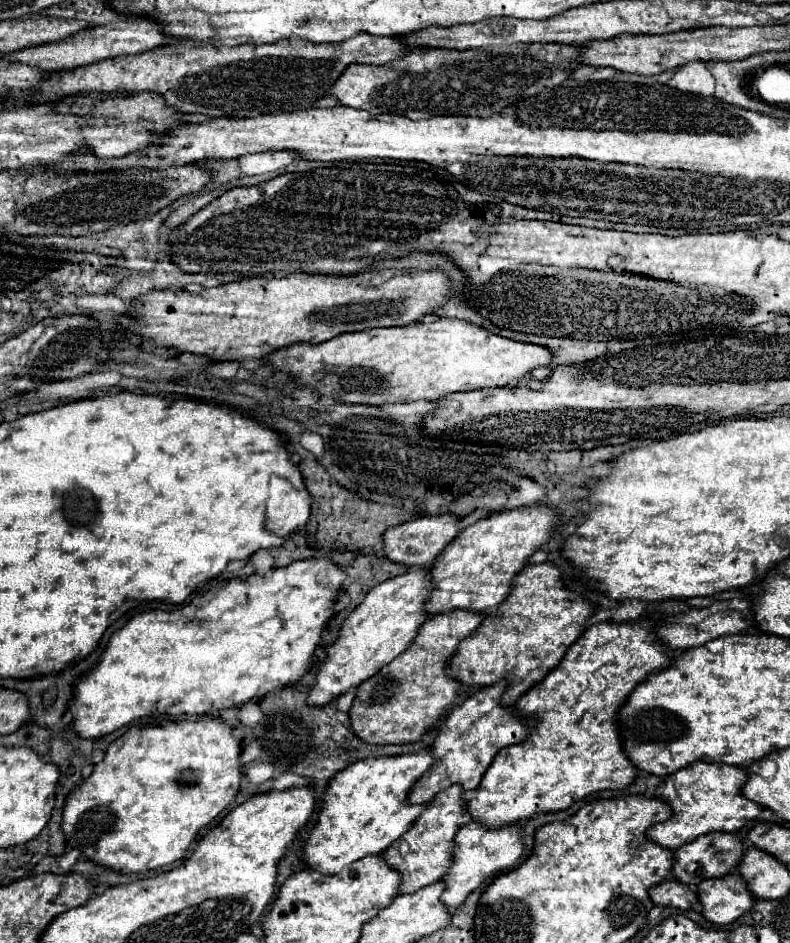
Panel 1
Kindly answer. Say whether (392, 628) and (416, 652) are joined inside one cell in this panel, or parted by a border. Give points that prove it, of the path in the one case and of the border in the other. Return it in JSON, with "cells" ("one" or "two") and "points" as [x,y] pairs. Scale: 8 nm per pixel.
{"cells":"two","points":[[367,680],[369,680],[369,677],[375,676],[386,664],[389,664],[410,646],[418,633],[418,628],[421,628],[422,624],[430,616]]}

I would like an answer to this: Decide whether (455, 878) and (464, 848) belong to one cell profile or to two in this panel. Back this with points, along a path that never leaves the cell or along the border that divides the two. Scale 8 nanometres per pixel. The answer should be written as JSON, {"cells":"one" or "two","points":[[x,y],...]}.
{"cells":"one","points":[[468,867]]}

